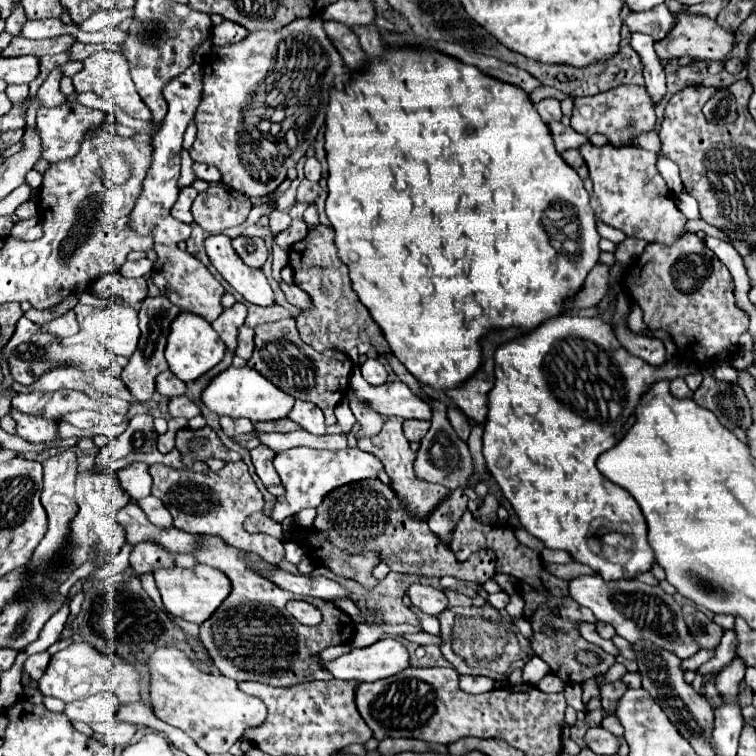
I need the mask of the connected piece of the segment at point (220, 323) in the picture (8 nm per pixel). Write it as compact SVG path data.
M236 302L232 308L224 310L218 320L212 322L212 328L214 328L214 330L218 332L218 336L224 340L224 344L228 346L228 350L234 350L234 348L236 348L236 332L238 332L238 328L244 324L246 314L248 314L246 306L240 304L240 302Z

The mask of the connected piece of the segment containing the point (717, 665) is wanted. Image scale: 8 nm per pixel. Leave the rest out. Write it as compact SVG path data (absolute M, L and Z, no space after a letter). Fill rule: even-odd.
M726 630L720 644L714 650L714 658L710 658L706 664L700 666L700 674L708 672L720 672L726 664L730 664L736 658L736 642L734 642L734 630Z

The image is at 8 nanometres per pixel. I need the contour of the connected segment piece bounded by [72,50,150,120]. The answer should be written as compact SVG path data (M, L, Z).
M110 50L94 52L92 56L88 56L84 60L82 72L72 76L72 80L80 92L94 92L100 98L108 98L108 100L116 102L128 116L140 118L140 120L150 120L150 110L148 110L148 106L144 106L142 98L138 96L138 92L134 88L134 82L130 78L130 70L128 70L128 60L124 58L124 54L110 52Z

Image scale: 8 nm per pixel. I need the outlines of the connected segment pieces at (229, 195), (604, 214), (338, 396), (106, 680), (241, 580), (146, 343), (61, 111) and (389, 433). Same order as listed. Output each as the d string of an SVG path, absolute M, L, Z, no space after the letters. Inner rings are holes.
M210 186L200 192L192 204L192 216L208 234L220 234L226 228L238 226L246 220L252 202L244 194L236 194L224 186Z
M580 146L580 154L588 164L594 192L590 198L596 216L626 236L642 238L646 242L660 242L672 246L686 230L688 218L678 210L664 178L656 168L656 154L636 146Z
M280 322L274 324L264 324L256 328L254 336L254 354L248 360L248 366L258 370L264 378L268 378L274 386L280 390L288 392L294 398L314 402L324 410L326 424L336 424L334 416L334 406L344 398L344 388L348 388L348 378L352 372L352 360L336 350L326 350L326 352L316 352L312 346L304 344L298 334L298 354L282 354L280 356Z
M72 642L68 648L56 652L44 676L38 680L38 686L42 694L60 698L64 702L74 702L98 692L114 692L120 704L130 704L140 700L140 674L136 666L124 658L108 656L94 646L88 646L86 642L80 642L80 644Z
M204 536L198 546L192 550L192 556L204 564L220 568L232 584L228 598L220 604L220 608L208 618L208 622L200 624L200 640L210 652L218 670L236 682L256 680L268 686L294 686L310 680L332 680L326 670L320 670L316 662L308 662L308 654L322 652L334 644L350 642L354 632L354 622L346 616L334 602L306 598L322 612L322 622L318 626L300 624L290 612L284 610L288 600L300 600L296 594L276 586L270 578L258 574L248 566L250 562L260 562L260 556L234 548L220 536Z
M162 294L156 298L146 298L140 306L140 342L138 342L138 350L132 354L128 366L122 370L122 380L128 388L128 392L140 400L142 404L150 404L152 394L156 392L156 376L160 372L164 372L168 368L168 362L164 358L164 346L166 346L166 336L170 332L170 322L172 318L180 312L178 306L172 306L172 302L168 302L168 298L164 298Z
M66 102L62 106L54 106L54 108L40 108L38 118L36 118L36 128L40 132L42 158L48 164L56 164L56 162L74 158L76 152L80 150L84 132L92 126L100 126L104 122L104 118L106 118L106 114L102 110L92 110L78 102Z
M386 418L382 430L376 436L358 438L358 448L364 450L364 452L376 454L382 460L386 474L392 478L392 488L400 494L400 498L406 500L408 510L412 510L412 514L418 514L418 518L426 518L430 514L432 506L436 506L436 502L440 502L442 494L446 494L446 488L438 486L438 484L430 484L430 482L418 480L414 476L412 462L416 458L416 452L410 448L410 444L408 444L408 440L406 440L406 436L402 432L402 422L404 422L402 418Z

